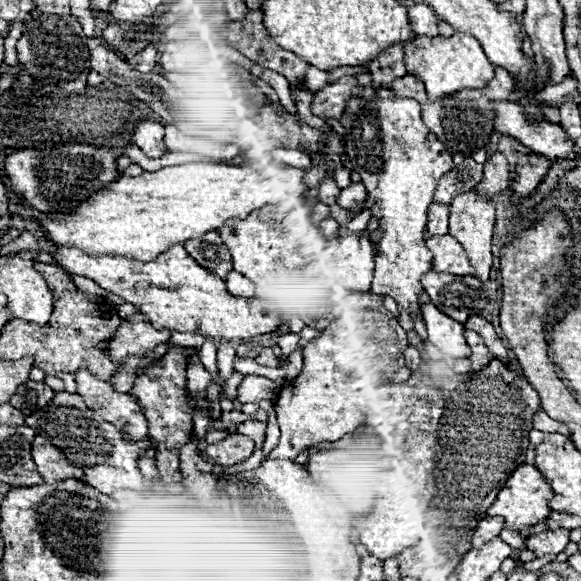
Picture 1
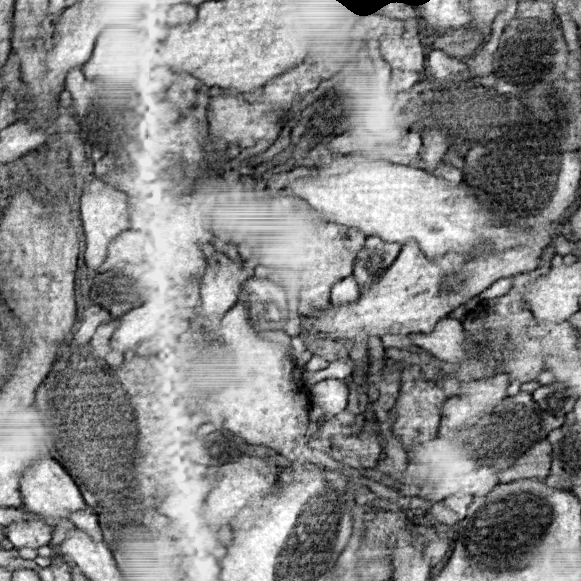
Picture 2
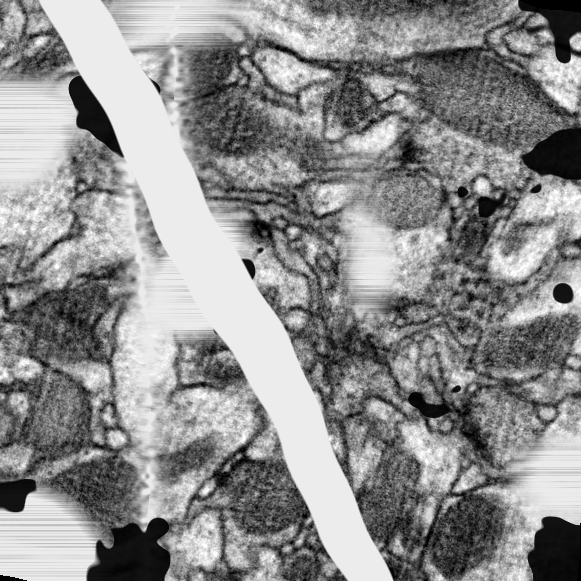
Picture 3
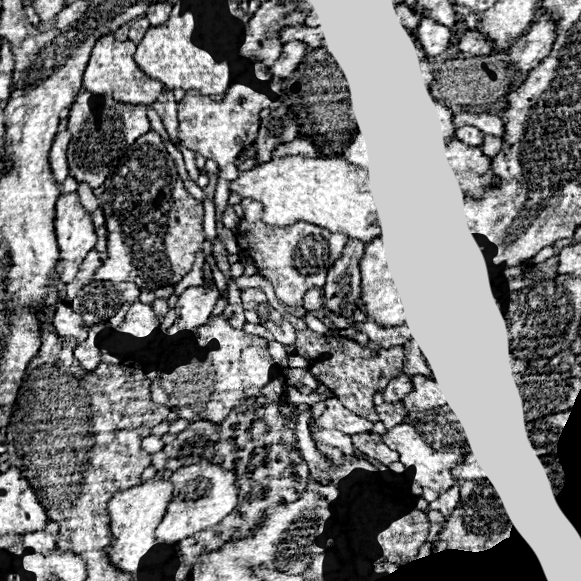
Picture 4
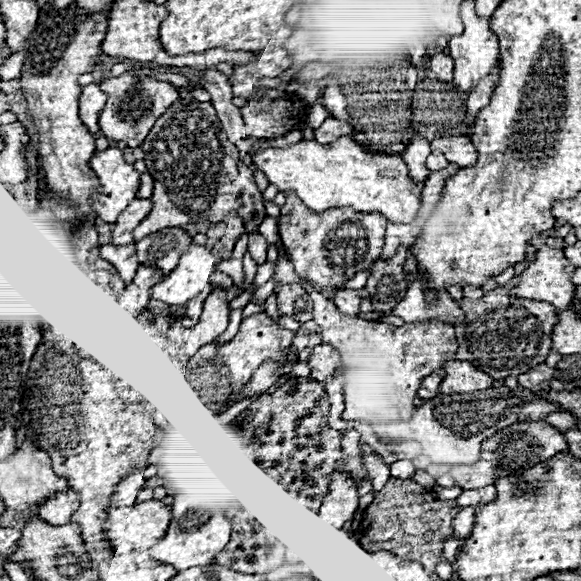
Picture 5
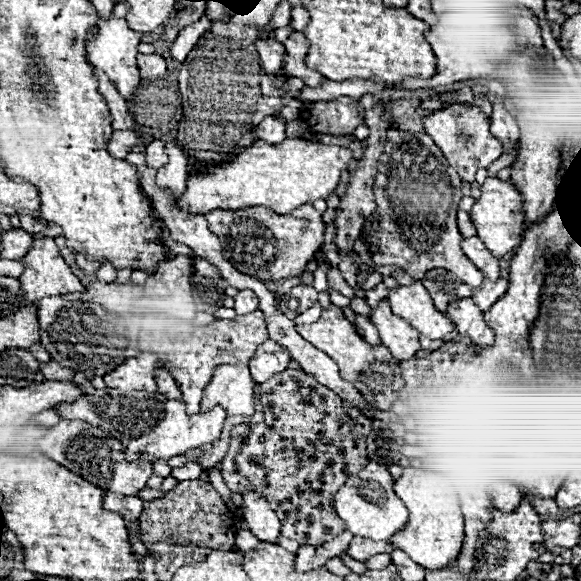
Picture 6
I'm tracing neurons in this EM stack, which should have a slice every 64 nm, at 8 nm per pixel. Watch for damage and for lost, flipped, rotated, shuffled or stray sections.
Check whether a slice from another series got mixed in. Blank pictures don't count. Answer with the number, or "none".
none

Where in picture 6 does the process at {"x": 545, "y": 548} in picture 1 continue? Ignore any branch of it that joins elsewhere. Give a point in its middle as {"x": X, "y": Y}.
{"x": 564, "y": 534}

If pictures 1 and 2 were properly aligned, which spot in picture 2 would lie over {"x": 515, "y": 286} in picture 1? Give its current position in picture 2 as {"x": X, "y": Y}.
{"x": 60, "y": 282}

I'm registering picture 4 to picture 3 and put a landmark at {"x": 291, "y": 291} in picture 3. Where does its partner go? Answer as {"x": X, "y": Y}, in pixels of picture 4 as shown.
{"x": 291, "y": 283}

